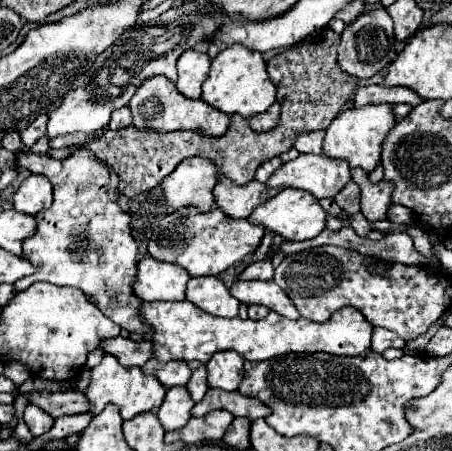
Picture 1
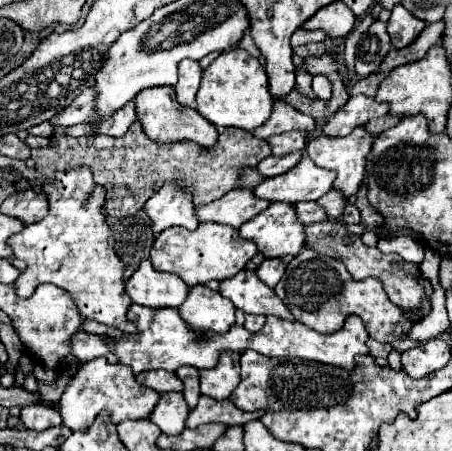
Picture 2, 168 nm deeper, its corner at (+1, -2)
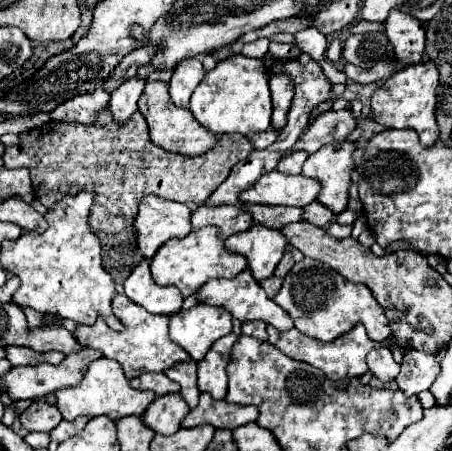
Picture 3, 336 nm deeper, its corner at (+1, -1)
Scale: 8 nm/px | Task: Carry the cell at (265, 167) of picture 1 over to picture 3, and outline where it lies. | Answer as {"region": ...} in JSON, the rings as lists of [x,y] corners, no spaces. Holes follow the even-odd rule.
{"region":[[[297,151],[297,153],[287,153],[279,163],[277,163],[277,171],[281,173],[289,173],[289,175],[297,175],[301,173],[301,167],[307,159],[305,151]]]}

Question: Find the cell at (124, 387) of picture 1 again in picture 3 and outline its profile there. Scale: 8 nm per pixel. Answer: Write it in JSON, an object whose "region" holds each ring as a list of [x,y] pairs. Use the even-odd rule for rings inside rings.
{"region":[[[101,357],[95,359],[89,369],[85,371],[83,379],[79,385],[71,389],[57,389],[57,409],[61,411],[65,421],[75,421],[77,417],[99,417],[99,415],[109,415],[111,419],[123,419],[129,415],[141,415],[149,407],[149,403],[155,399],[155,393],[149,391],[139,391],[129,385],[129,379],[123,373],[123,367],[117,365],[117,361]]]}

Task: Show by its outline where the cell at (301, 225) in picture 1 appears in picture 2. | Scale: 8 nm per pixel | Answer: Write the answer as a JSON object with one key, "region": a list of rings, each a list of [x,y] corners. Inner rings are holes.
{"region":[[[285,202],[269,204],[269,208],[257,214],[257,218],[239,228],[239,236],[253,240],[263,258],[297,256],[305,242],[303,226],[297,222],[293,206],[285,206]]]}

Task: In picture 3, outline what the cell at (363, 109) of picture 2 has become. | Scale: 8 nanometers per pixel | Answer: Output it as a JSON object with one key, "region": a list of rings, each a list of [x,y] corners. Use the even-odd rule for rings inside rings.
{"region":[[[351,109],[343,111],[327,111],[311,121],[307,127],[307,133],[299,137],[299,141],[293,145],[291,151],[303,149],[307,153],[313,153],[321,149],[325,143],[341,143],[349,137],[349,133],[357,127],[357,119]]]}

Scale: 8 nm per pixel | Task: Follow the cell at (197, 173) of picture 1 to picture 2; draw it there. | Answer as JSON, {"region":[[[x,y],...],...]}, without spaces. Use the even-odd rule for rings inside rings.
{"region":[[[163,186],[155,190],[153,196],[145,202],[143,210],[151,218],[155,236],[171,226],[183,226],[187,230],[195,230],[199,226],[193,200],[179,186]]]}

